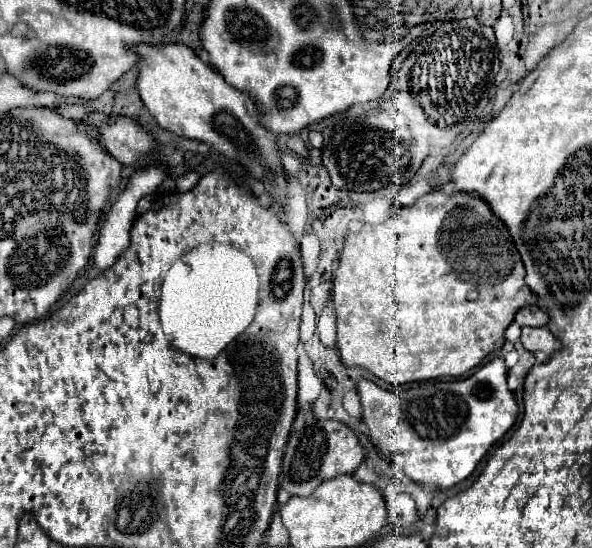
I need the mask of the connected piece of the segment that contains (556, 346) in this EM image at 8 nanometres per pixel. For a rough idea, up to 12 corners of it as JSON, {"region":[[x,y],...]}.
{"region":[[523,327],[527,351],[553,355],[563,347],[547,327]]}

